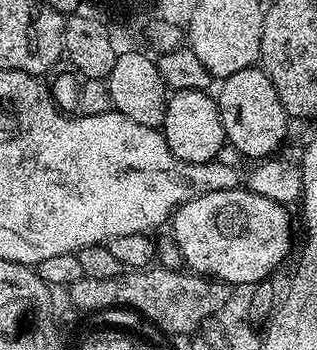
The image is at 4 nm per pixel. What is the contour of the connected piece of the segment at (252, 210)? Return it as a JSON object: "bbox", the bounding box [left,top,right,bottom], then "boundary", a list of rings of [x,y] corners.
{"bbox":[172,187,290,287],"boundary":[[[248,187],[221,189],[194,197],[178,206],[172,218],[172,236],[179,245],[185,264],[195,274],[225,282],[230,287],[257,285],[265,282],[290,253],[290,212],[287,206],[264,199],[264,195],[256,195]]]}

